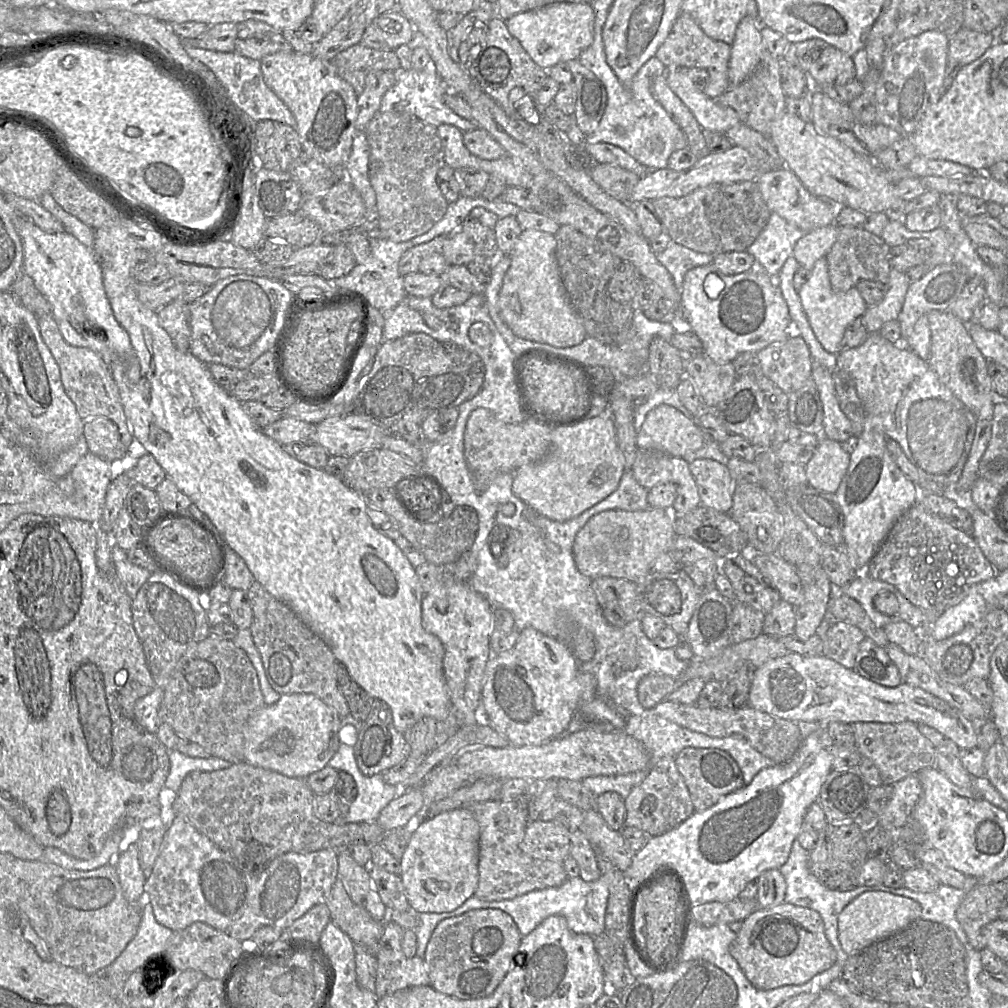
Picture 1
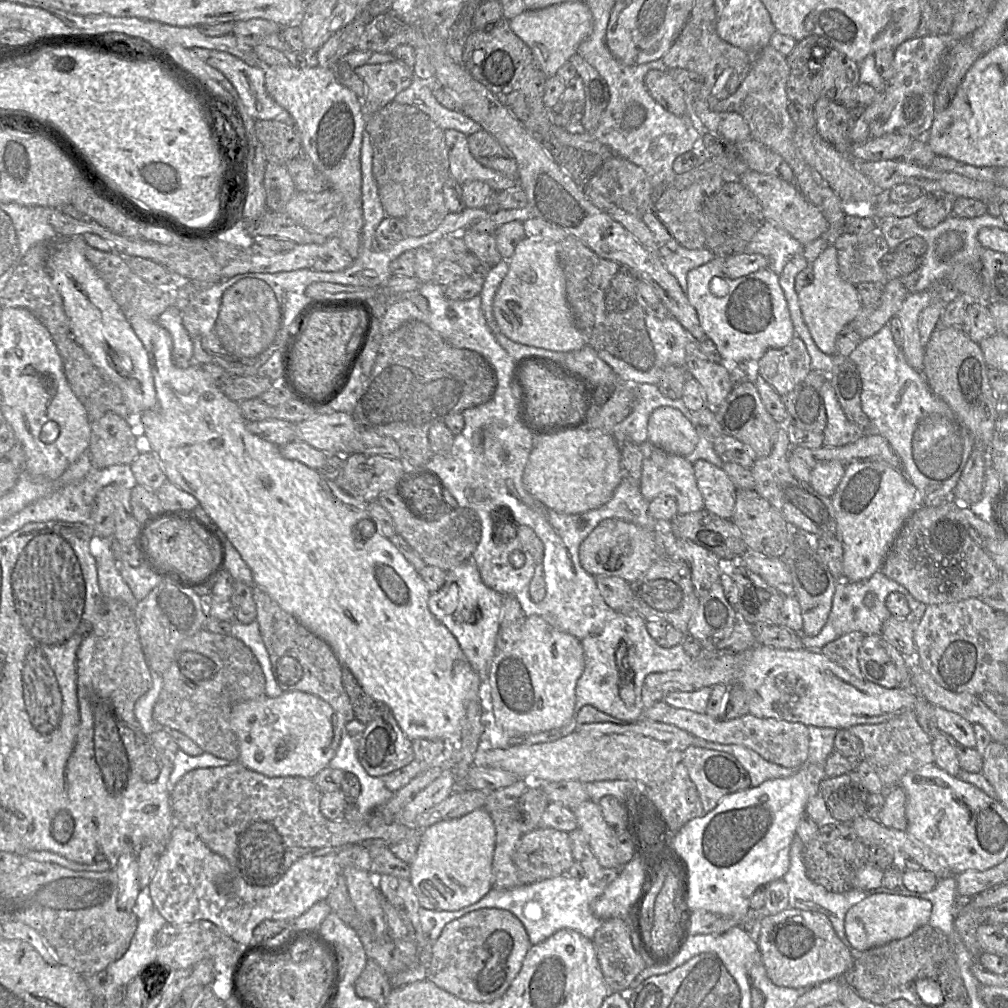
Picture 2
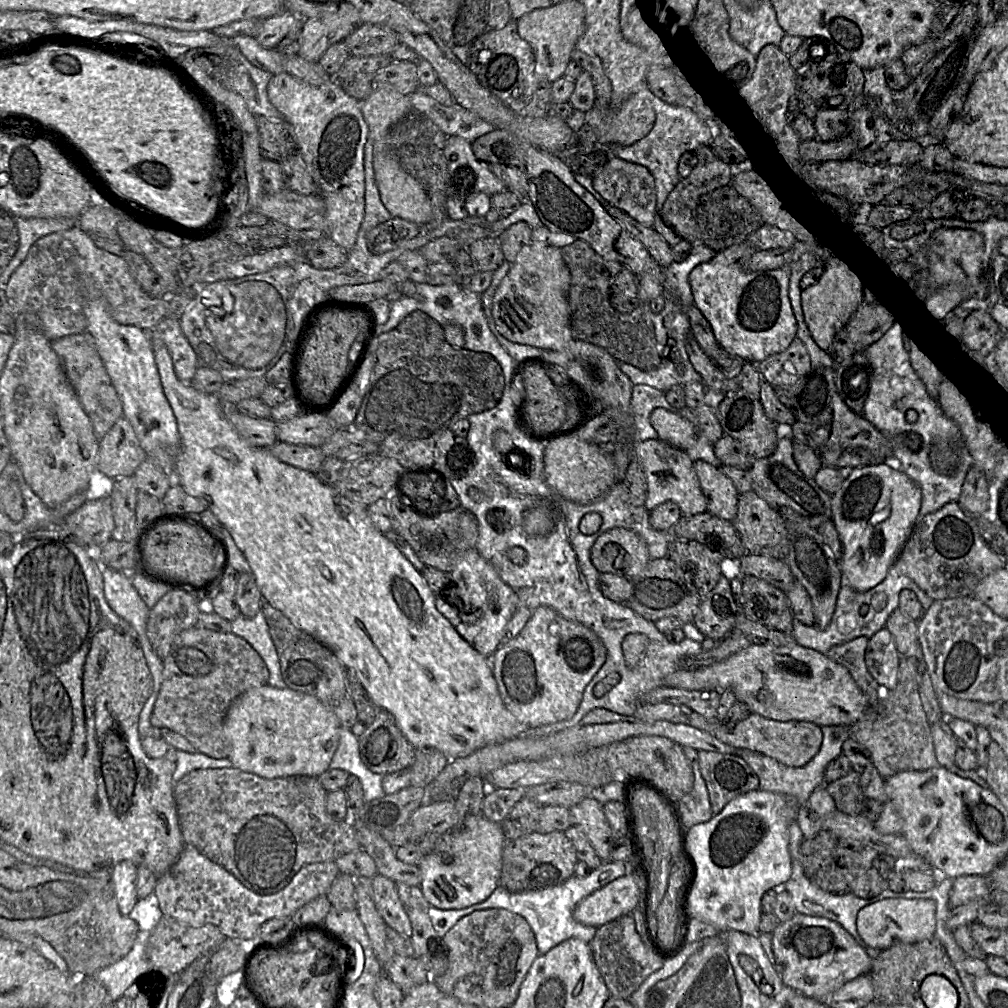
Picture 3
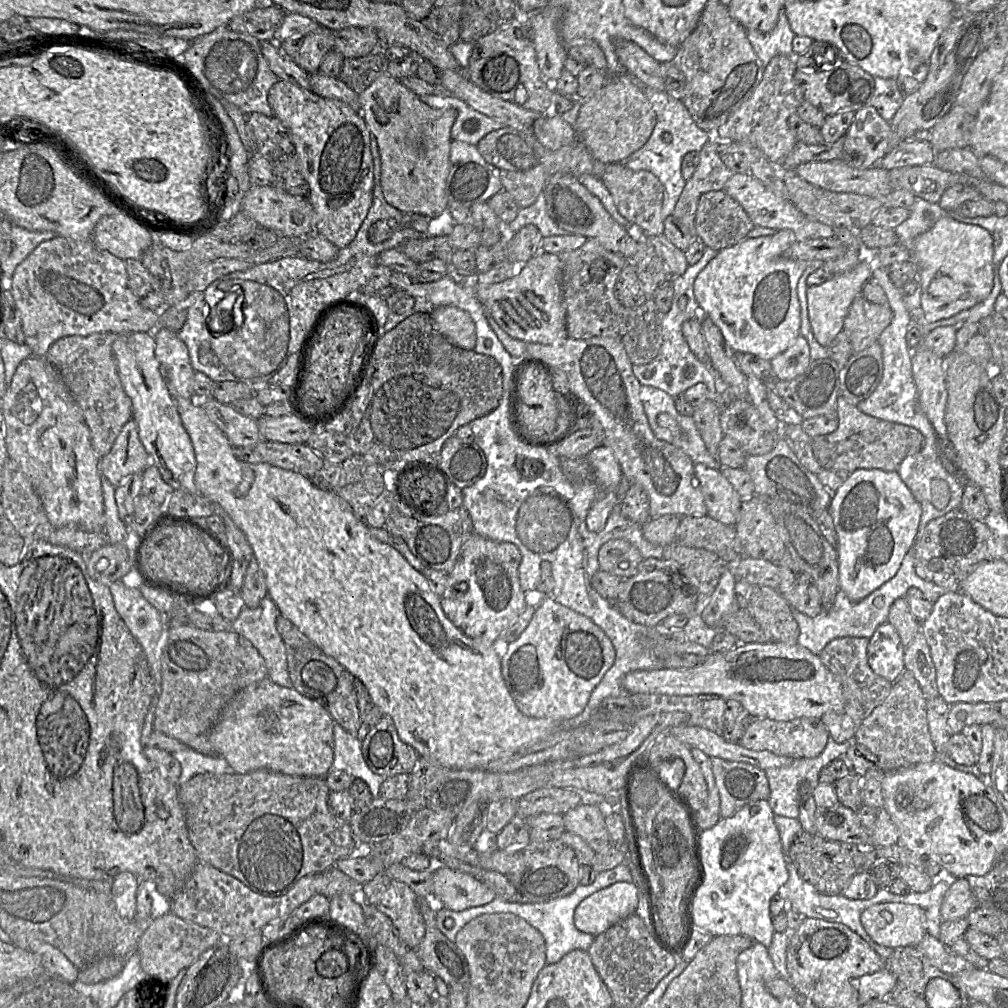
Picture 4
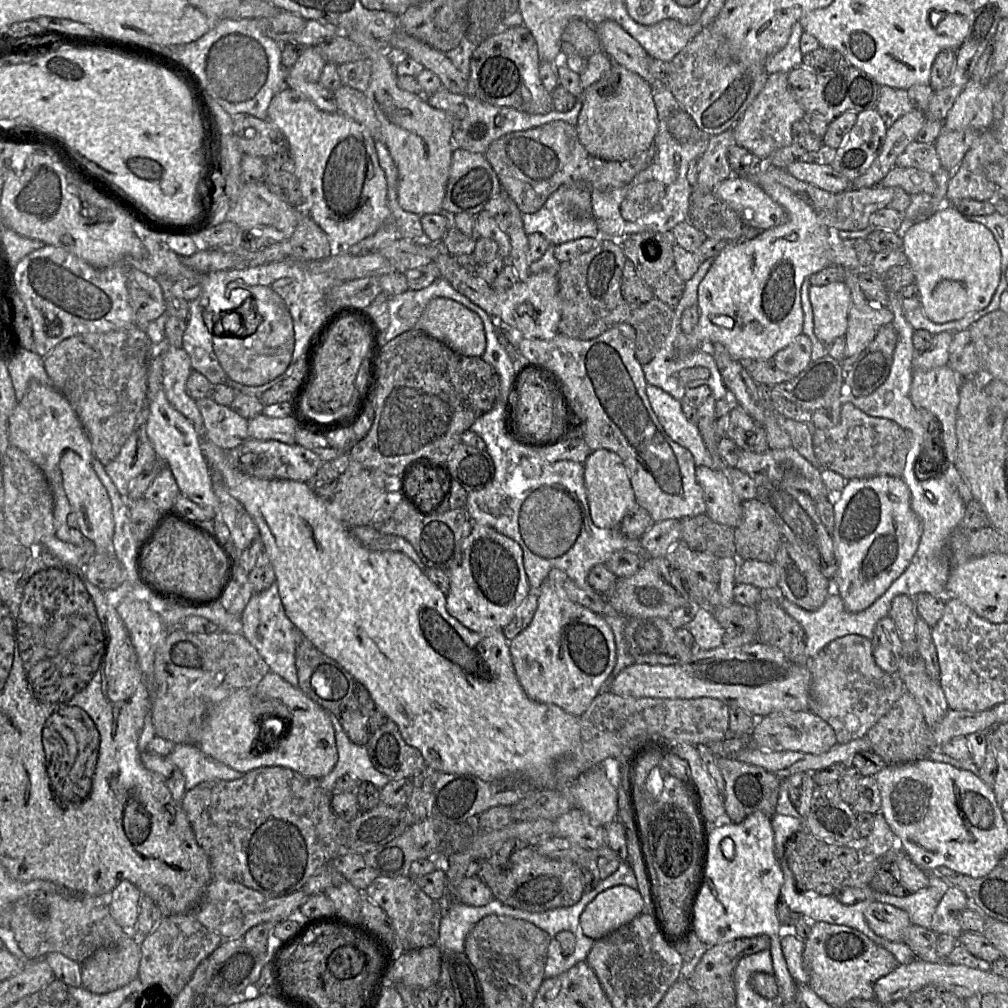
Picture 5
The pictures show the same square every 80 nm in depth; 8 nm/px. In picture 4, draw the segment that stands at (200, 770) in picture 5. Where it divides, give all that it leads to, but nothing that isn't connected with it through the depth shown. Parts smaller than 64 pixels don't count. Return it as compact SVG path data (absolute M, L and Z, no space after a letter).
M190 747L172 753L180 763L181 775L179 784L183 784L193 776L202 773L234 774L235 770L221 756L207 756Z

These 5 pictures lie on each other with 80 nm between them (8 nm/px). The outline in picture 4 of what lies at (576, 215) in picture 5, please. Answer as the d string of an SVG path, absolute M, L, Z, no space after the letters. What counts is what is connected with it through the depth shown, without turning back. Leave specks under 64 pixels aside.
M540 193L536 202L529 207L520 208L516 218L505 227L509 236L526 225L535 226L542 237L572 235L560 228L551 218L543 193Z

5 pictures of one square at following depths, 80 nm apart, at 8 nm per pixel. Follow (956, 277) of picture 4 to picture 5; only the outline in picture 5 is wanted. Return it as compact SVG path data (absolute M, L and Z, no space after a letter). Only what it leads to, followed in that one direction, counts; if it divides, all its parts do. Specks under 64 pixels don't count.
M946 204L927 219L902 232L906 263L913 270L921 307L935 323L959 320L986 308L1001 275L1001 252L992 232L969 221L954 206Z

